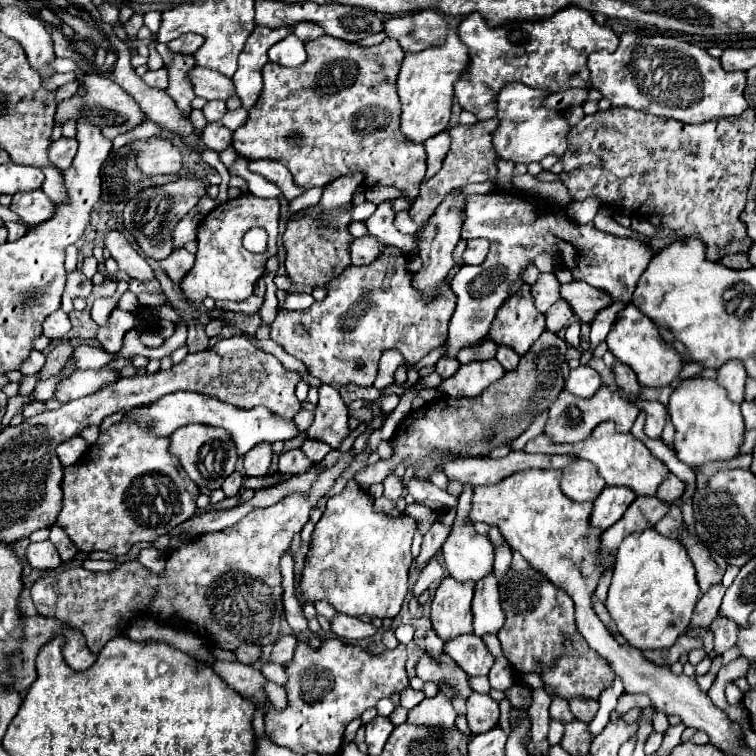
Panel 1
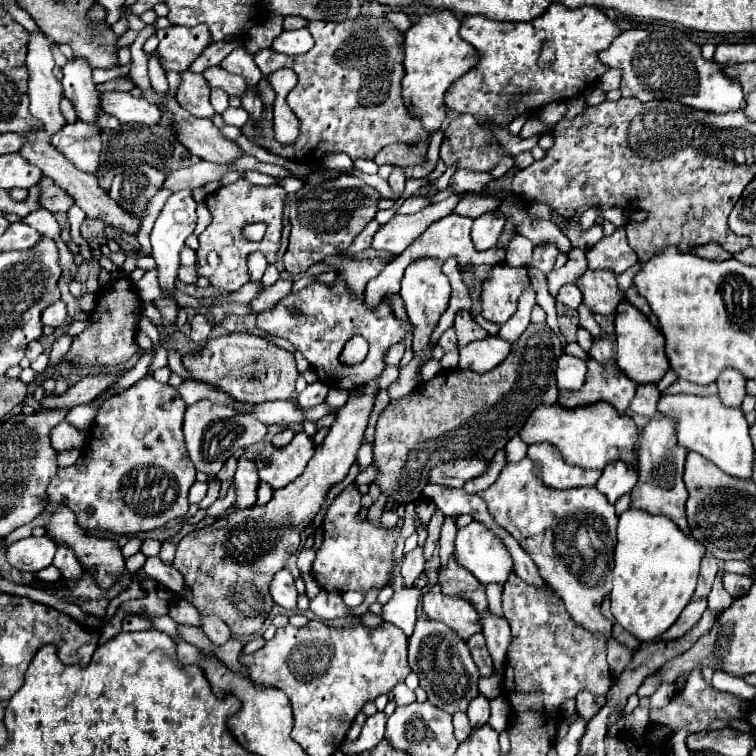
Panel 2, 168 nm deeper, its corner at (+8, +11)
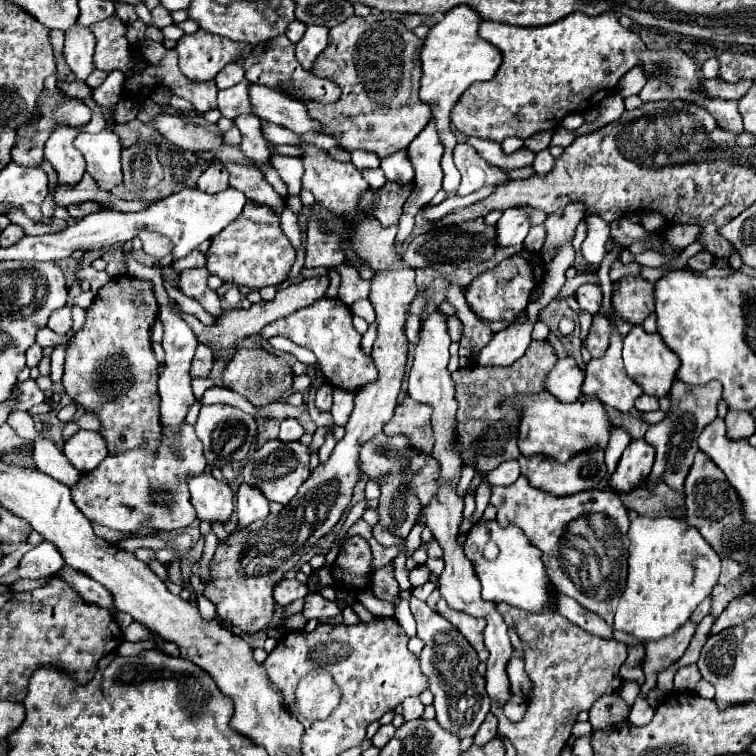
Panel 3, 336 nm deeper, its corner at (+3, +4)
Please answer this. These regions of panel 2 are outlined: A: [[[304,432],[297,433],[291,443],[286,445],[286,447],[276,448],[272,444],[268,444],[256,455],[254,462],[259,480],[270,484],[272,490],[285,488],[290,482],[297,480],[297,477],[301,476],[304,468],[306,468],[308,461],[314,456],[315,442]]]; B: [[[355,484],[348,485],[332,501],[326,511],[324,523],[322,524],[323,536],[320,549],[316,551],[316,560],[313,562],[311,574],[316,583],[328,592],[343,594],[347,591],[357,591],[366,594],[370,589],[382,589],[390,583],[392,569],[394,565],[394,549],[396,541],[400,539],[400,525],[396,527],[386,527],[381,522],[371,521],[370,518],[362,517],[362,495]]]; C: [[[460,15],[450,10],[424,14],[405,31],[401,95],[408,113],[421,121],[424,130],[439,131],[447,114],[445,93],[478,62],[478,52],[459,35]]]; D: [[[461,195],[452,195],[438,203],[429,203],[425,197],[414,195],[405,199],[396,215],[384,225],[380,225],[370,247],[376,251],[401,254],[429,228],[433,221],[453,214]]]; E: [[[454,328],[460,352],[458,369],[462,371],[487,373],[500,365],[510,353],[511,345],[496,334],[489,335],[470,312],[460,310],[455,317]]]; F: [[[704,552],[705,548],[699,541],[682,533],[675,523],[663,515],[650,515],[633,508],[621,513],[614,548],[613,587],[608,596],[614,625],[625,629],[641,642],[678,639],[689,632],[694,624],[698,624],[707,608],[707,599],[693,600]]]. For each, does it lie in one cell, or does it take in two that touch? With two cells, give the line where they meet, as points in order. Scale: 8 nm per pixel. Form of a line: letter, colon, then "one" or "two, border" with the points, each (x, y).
A: one
B: one
C: one
D: two, border (428, 202), (425, 207), (417, 212), (396, 214)
E: two, border (488, 336), (469, 342), (459, 348)
F: two, border (692, 600), (682, 609), (681, 613), (660, 638)

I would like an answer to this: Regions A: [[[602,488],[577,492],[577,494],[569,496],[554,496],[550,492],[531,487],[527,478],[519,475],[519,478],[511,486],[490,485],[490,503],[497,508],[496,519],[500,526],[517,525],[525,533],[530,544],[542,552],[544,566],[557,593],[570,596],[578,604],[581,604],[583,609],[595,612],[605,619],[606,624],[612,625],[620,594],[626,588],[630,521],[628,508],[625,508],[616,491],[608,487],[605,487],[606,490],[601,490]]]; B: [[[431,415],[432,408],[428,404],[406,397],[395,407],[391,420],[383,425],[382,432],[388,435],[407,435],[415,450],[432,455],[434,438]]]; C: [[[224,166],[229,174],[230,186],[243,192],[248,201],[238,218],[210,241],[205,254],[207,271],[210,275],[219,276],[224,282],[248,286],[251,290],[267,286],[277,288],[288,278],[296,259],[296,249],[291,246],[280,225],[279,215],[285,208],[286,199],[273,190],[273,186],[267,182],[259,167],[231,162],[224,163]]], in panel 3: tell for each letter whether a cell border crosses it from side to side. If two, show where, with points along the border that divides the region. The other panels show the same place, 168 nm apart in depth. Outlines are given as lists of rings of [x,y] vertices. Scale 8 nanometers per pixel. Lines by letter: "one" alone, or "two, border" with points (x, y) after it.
A: one
B: one
C: two, border (248, 201), (253, 201), (259, 205), (266, 205), (278, 215)

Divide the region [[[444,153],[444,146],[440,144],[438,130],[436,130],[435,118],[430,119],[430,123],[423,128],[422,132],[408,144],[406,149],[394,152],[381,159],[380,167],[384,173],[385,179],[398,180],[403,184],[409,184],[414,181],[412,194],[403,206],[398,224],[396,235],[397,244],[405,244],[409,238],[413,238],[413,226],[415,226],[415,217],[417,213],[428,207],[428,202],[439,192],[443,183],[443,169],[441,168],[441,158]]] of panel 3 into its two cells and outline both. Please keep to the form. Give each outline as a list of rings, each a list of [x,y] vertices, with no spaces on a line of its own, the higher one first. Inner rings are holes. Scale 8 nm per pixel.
[[[435,118],[430,119],[430,123],[423,128],[422,132],[413,139],[411,144],[406,148],[408,159],[411,159],[412,168],[414,168],[414,189],[412,194],[403,206],[398,224],[396,224],[398,232],[396,235],[397,244],[405,244],[409,238],[413,238],[413,226],[415,226],[415,217],[417,213],[428,207],[428,202],[439,192],[443,183],[443,169],[441,168],[441,158],[444,153],[444,146],[440,144],[438,130],[436,130]]]
[[[406,149],[394,152],[381,159],[380,167],[385,179],[398,180],[403,184],[414,181],[415,173]]]

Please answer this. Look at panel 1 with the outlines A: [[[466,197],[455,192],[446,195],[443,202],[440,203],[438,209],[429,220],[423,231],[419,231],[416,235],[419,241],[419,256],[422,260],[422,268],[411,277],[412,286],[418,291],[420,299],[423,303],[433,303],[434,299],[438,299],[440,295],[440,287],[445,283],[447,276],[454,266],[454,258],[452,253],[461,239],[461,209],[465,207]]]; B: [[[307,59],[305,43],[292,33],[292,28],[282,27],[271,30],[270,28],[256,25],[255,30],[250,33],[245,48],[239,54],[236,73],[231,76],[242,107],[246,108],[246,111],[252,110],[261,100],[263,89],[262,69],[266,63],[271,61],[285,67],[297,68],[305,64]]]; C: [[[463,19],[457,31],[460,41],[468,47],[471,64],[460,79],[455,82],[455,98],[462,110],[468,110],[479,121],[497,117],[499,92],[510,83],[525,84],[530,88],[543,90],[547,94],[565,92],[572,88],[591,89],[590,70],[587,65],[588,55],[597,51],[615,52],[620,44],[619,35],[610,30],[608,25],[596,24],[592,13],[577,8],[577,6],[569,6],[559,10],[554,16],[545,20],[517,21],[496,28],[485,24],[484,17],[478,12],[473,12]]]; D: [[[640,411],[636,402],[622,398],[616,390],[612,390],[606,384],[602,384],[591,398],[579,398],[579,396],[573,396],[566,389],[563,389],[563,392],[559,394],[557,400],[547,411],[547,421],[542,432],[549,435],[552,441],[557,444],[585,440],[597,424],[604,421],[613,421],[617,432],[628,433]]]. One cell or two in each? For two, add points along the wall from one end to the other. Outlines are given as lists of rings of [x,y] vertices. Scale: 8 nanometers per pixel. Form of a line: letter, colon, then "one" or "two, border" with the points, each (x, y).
A: one
B: two, border (291, 33), (276, 41), (267, 50), (269, 60)
C: one
D: one

